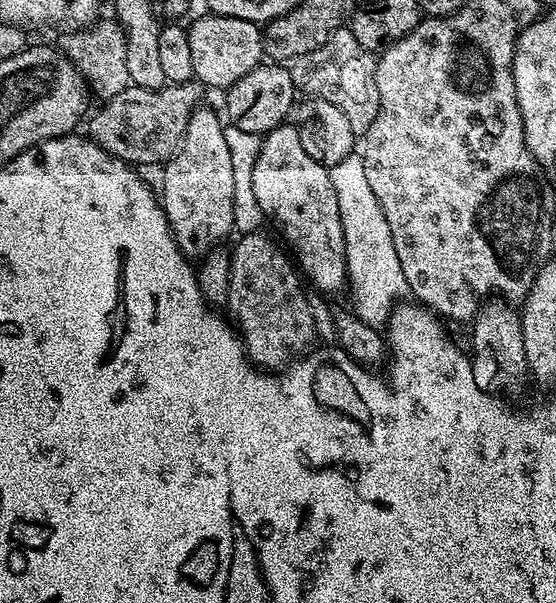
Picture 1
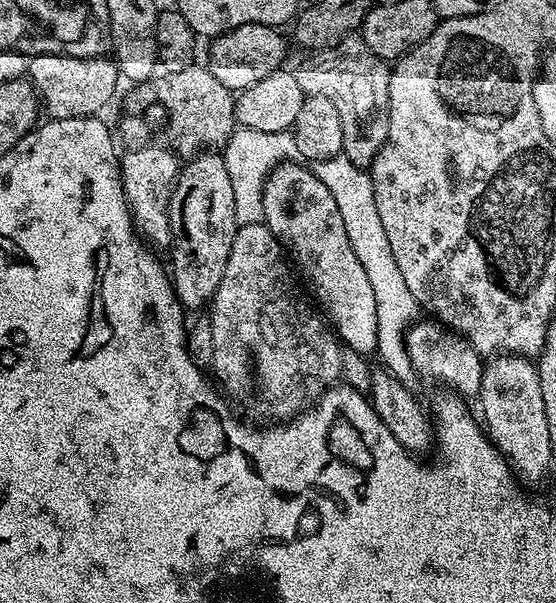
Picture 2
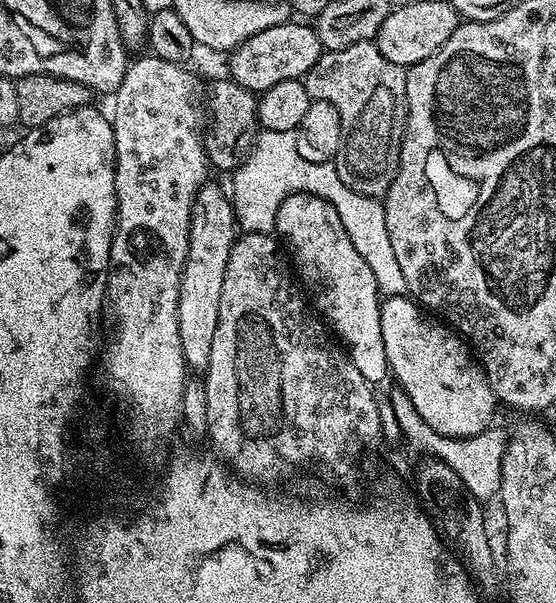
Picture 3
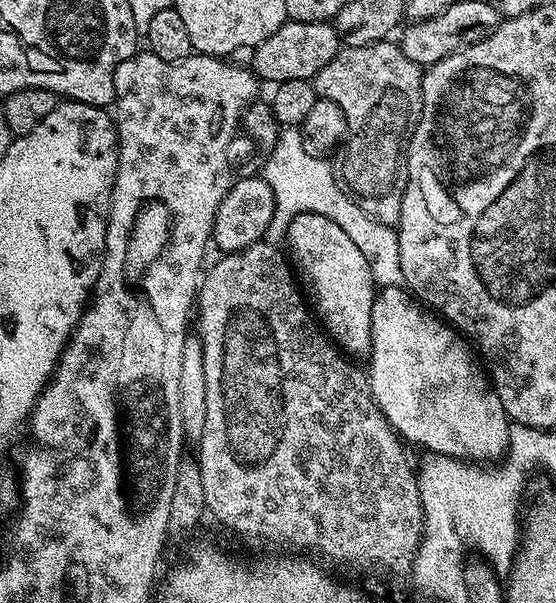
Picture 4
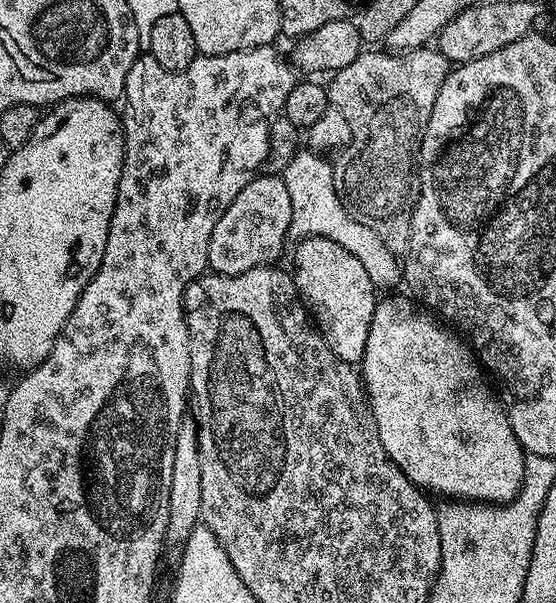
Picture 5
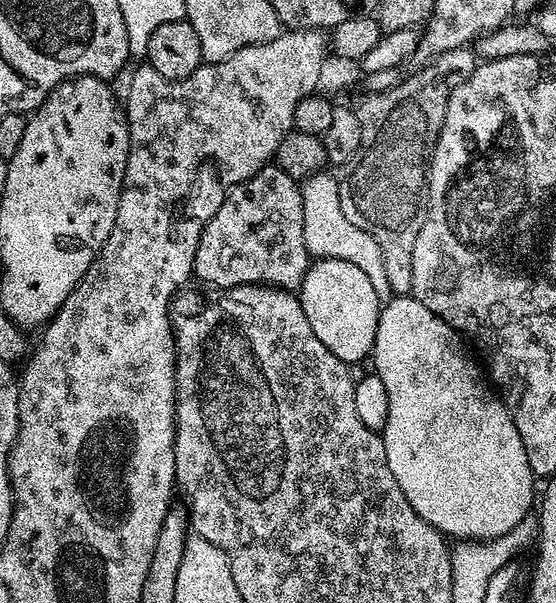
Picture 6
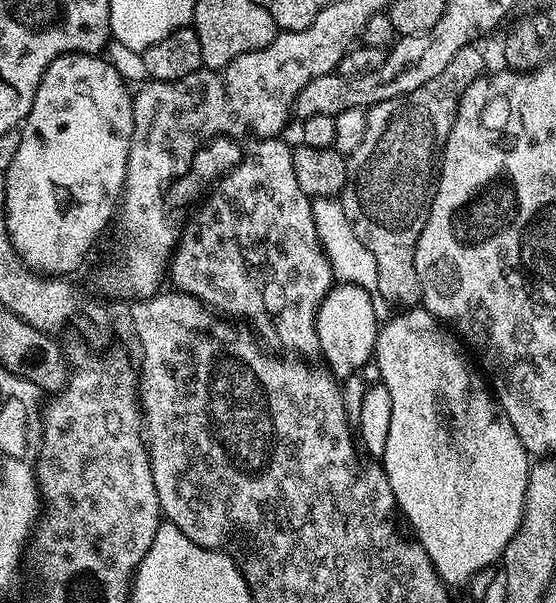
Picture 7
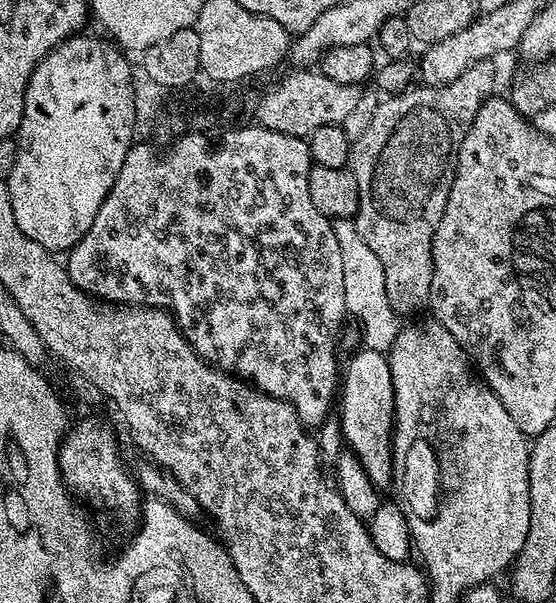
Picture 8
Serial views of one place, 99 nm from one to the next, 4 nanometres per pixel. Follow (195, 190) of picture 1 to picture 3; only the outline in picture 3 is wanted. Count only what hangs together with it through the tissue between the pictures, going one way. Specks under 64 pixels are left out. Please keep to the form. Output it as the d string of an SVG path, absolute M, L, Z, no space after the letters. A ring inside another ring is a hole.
M206 182L198 190L192 204L192 221L188 227L188 253L182 270L182 282L178 290L178 338L182 346L185 365L193 373L205 371L210 362L210 350L214 346L214 330L218 330L218 306L222 300L222 282L226 276L226 262L230 262L230 250L238 235L236 212L232 208L229 193L213 182Z

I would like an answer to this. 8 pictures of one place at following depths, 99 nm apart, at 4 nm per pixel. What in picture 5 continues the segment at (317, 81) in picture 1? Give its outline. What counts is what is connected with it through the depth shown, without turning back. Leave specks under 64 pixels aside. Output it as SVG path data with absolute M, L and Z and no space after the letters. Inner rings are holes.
M425 46L423 48L415 48L412 52L393 52L391 50L383 50L384 52L368 52L361 51L358 58L354 58L354 62L350 62L350 66L346 66L342 70L331 73L330 79L327 81L328 103L333 108L342 110L342 115L346 118L346 122L350 122L350 134L352 141L347 146L344 160L344 169L338 172L338 187L340 190L340 198L344 201L346 210L358 222L362 222L362 226L370 226L370 230L374 230L374 234L378 234L378 238L382 238L382 242L386 242L386 248L393 252L397 258L403 257L407 253L410 246L410 234L412 233L412 219L414 218L414 210L416 209L416 197L418 195L418 157L420 154L420 143L424 137L426 126L430 122L430 110L434 110L434 98L438 98L438 90L442 90L442 82L446 82L450 71L449 60L446 59L440 51L435 47Z

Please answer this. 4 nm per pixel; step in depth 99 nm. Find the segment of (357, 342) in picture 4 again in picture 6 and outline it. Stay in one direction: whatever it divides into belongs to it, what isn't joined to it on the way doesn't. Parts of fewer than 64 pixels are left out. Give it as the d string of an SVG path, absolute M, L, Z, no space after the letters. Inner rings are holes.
M342 258L313 259L299 286L298 295L306 322L310 322L310 330L318 334L318 342L322 342L334 358L349 366L369 359L376 341L382 301L378 294L374 294L374 286L363 270Z

